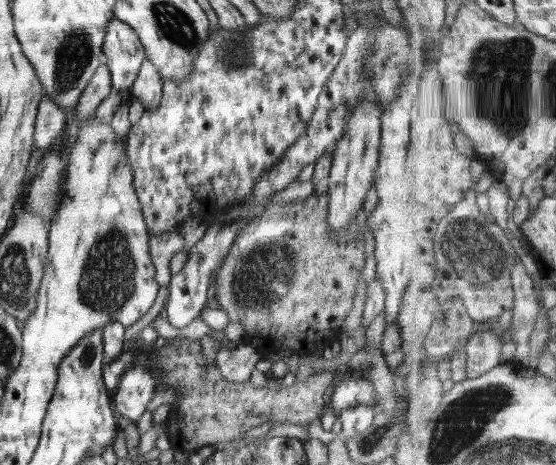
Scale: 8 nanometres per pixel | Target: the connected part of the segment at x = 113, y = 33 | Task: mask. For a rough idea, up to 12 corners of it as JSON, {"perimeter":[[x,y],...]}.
{"perimeter":[[112,18],[103,52],[113,90],[130,90],[145,60],[128,24]]}

